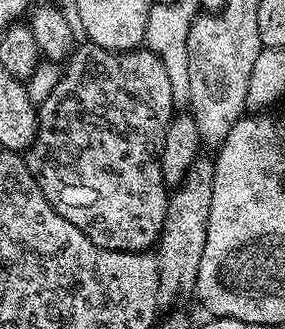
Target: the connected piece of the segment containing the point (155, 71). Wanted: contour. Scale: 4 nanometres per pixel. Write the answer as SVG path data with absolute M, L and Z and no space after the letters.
M79 44L65 62L52 95L48 95L48 99L41 101L37 110L38 134L34 137L34 142L30 144L29 149L25 150L24 156L27 167L32 171L40 191L44 191L48 203L57 213L64 215L64 219L68 219L68 223L72 223L72 227L80 227L80 231L84 231L84 235L88 235L88 239L92 239L92 243L96 243L100 247L118 249L121 253L137 253L149 250L157 242L159 235L162 234L168 200L168 186L164 175L160 175L158 151L164 143L164 131L168 127L168 123L176 116L172 87L168 84L168 75L164 71L164 63L160 63L157 55L145 47L117 53L116 51L108 51L99 45Z

